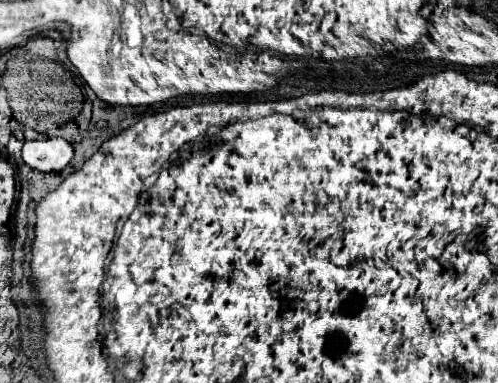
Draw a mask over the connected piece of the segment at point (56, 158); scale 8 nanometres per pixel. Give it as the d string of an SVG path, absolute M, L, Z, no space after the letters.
M38 139L38 141L26 141L22 149L24 163L36 171L62 171L70 159L74 157L72 145L62 139Z

